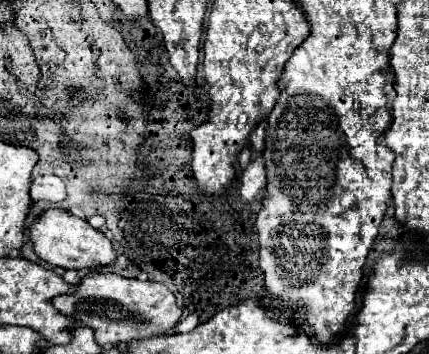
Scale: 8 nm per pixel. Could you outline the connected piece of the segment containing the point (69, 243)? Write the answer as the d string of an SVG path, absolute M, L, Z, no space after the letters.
M47 210L43 212L31 226L31 242L35 246L35 252L41 260L55 268L65 270L93 270L99 266L109 266L117 260L117 252L113 250L113 244L107 240L107 236L95 228L91 228L85 220L69 214L67 210Z

